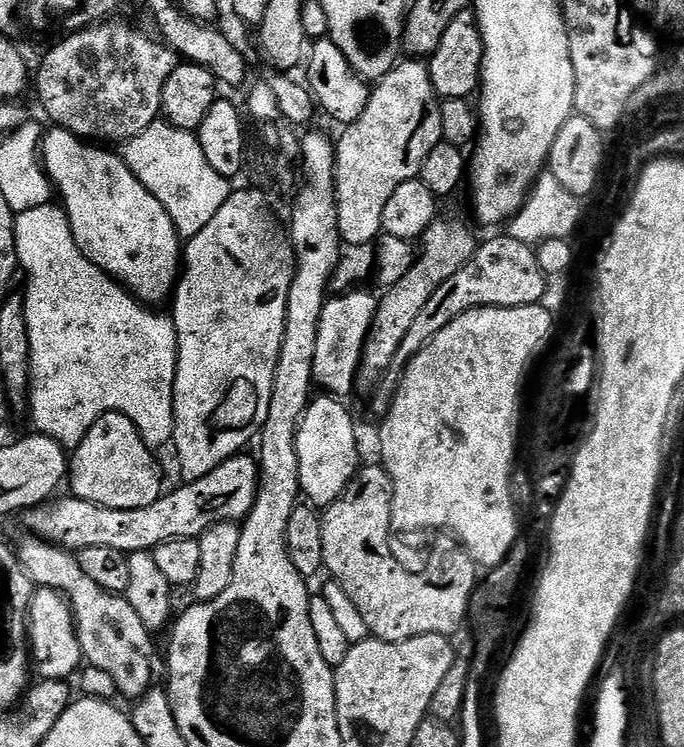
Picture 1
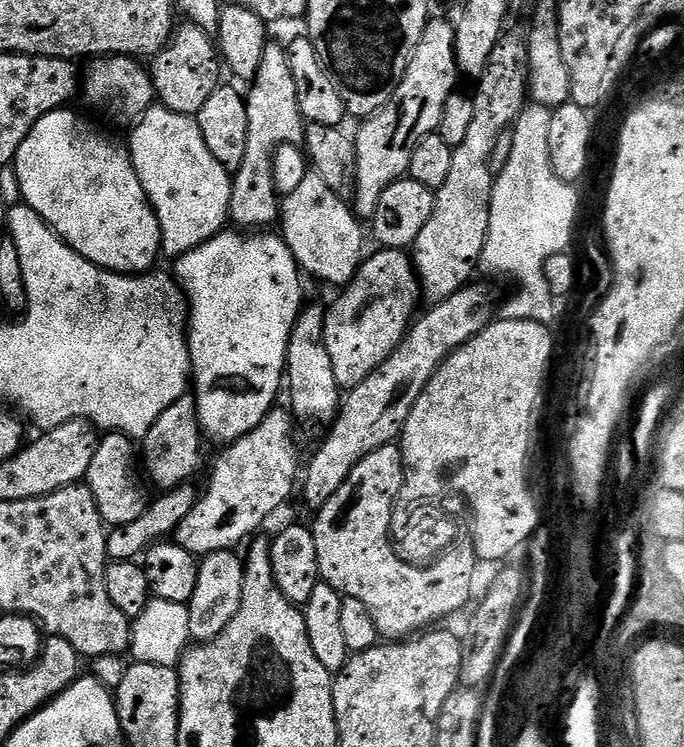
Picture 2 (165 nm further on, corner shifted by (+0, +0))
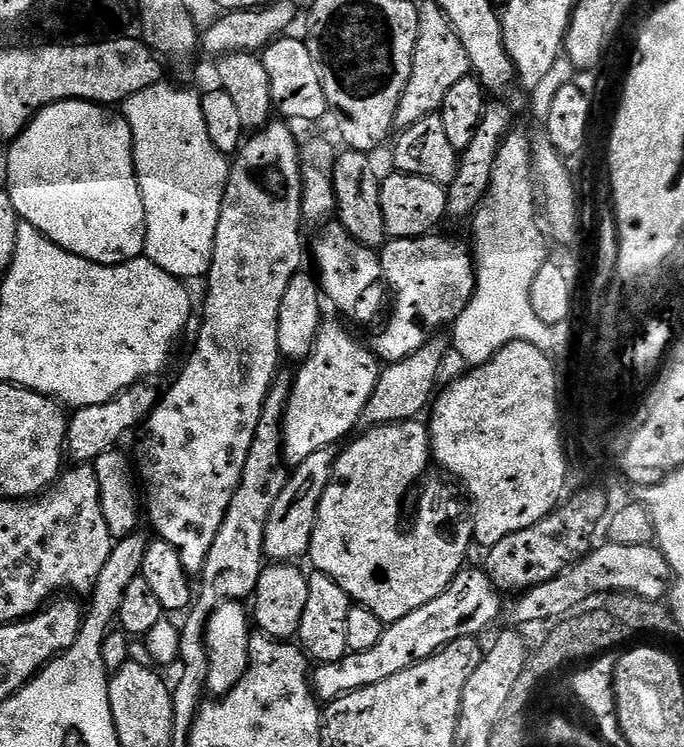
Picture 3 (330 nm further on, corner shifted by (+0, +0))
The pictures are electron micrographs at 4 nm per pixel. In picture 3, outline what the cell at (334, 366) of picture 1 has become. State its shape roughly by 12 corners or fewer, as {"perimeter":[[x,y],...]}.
{"perimeter":[[441,234],[379,249],[390,293],[374,351],[422,350],[476,293],[467,247]]}

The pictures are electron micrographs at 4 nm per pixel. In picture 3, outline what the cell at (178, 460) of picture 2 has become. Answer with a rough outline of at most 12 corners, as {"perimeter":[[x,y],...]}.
{"perimeter":[[296,136],[231,161],[204,321],[136,444],[146,520],[204,571],[282,363]]}

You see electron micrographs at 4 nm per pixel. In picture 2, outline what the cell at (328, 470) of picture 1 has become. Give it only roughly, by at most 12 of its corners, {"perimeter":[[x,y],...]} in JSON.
{"perimeter":[[325,305],[301,307],[286,396],[297,421],[328,426],[342,389],[324,345]]}

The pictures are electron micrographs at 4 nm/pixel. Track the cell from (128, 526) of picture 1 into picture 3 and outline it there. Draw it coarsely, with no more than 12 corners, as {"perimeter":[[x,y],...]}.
{"perimeter":[[324,322],[284,411],[284,463],[351,437],[382,364]]}

